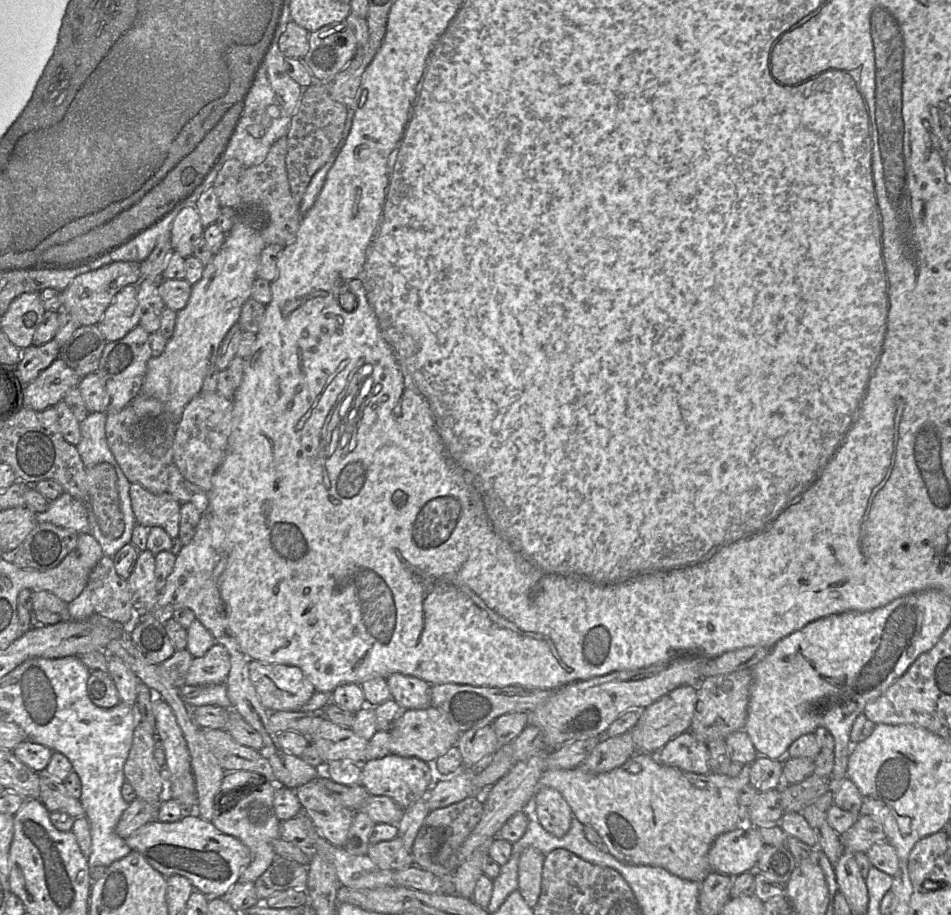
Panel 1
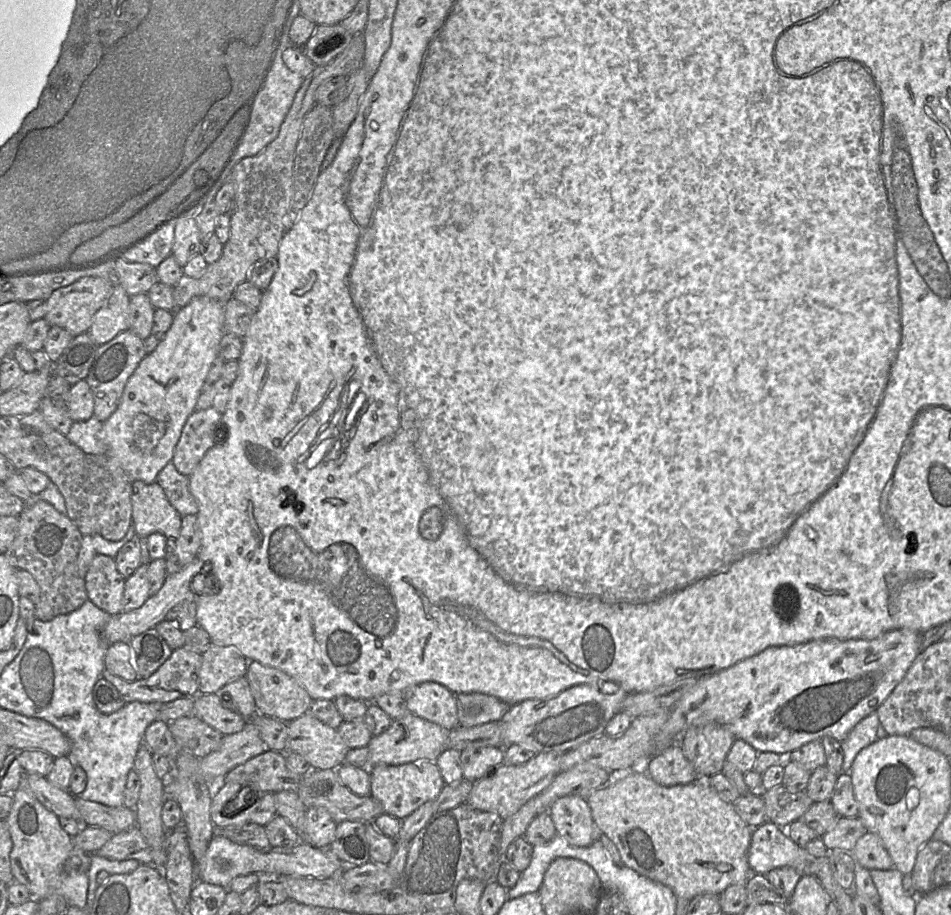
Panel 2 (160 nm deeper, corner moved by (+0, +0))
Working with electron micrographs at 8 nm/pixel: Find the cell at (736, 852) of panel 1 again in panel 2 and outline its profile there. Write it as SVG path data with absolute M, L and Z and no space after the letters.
M772 822L753 828L747 852L752 873L766 875L769 871L789 866L801 875L812 874L812 857L805 847L796 844L785 829Z

